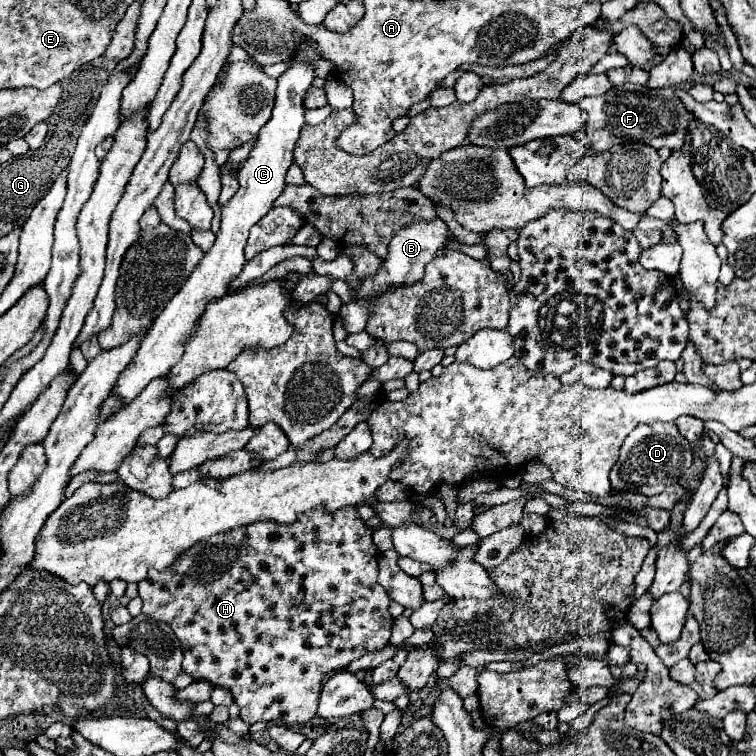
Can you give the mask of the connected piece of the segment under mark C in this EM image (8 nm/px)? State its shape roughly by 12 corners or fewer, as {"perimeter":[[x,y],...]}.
{"perimeter":[[295,33],[271,119],[215,245],[111,389],[121,409],[167,375],[241,273],[249,229],[285,187],[321,51]]}

